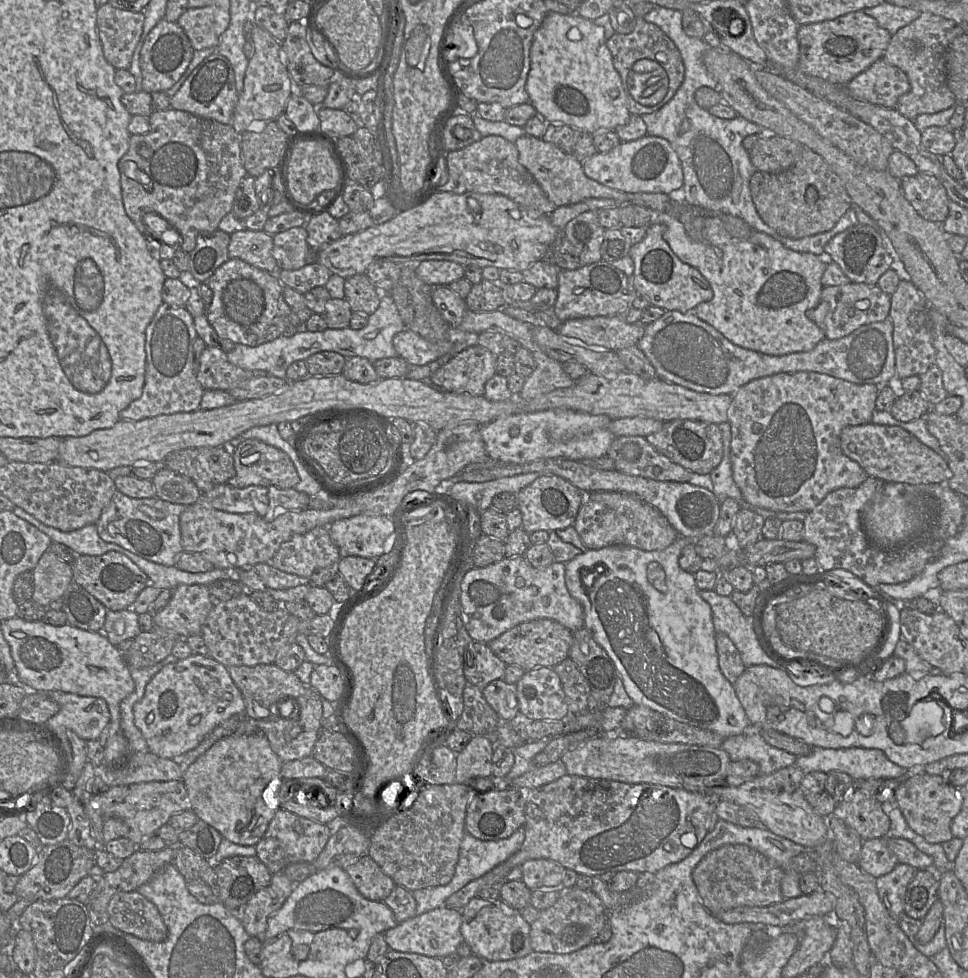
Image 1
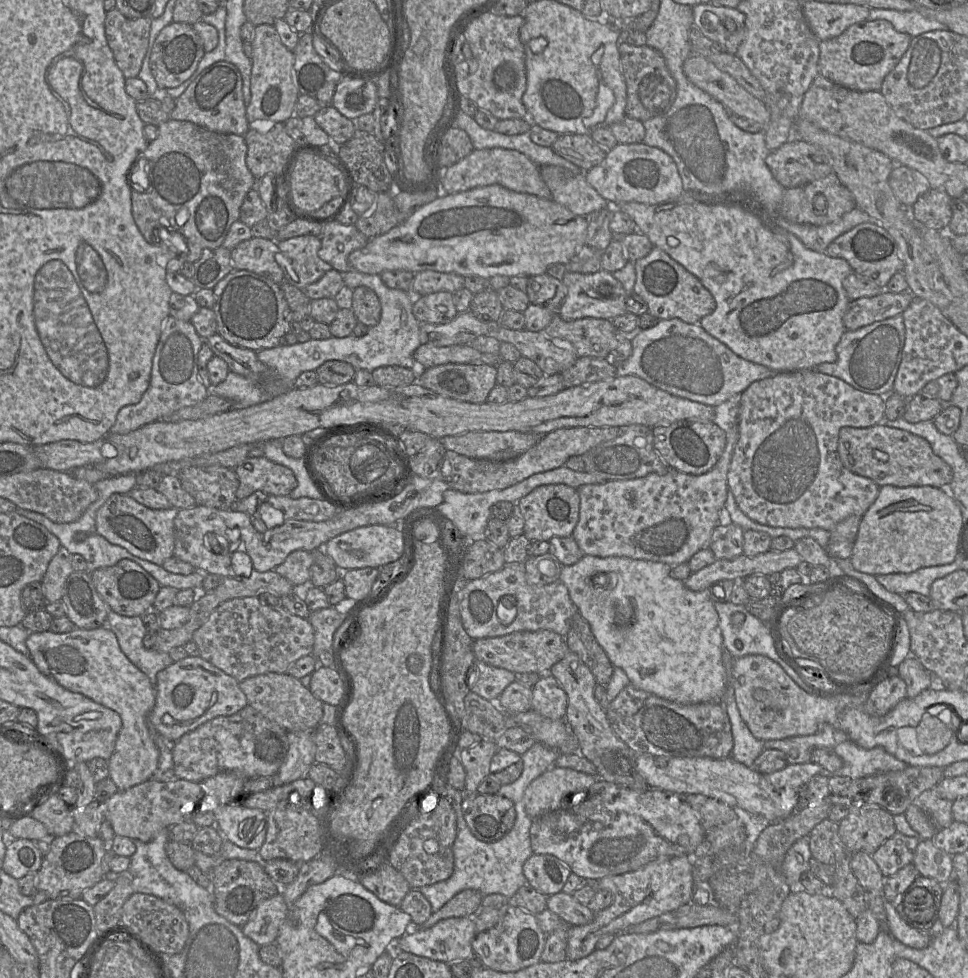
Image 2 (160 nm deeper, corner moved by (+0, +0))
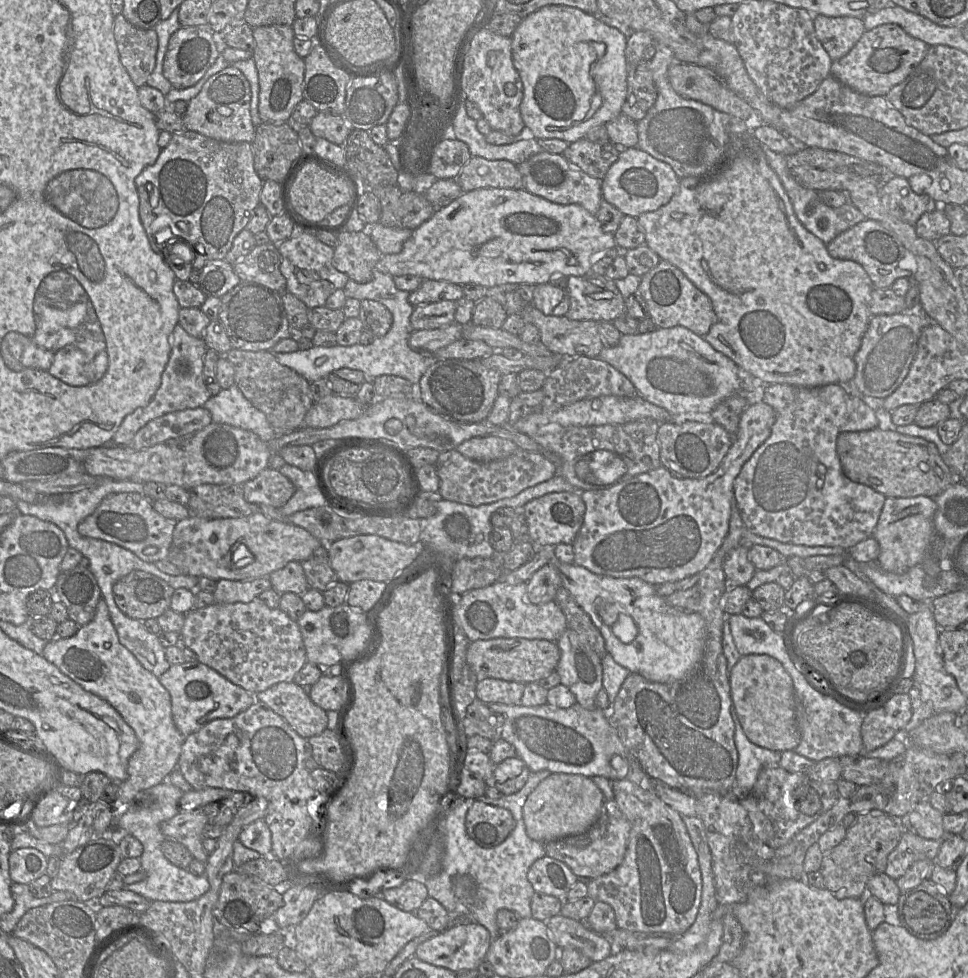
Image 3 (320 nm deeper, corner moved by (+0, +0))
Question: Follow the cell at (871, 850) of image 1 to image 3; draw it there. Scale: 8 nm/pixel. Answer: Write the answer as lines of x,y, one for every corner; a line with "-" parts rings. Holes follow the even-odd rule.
906,830
895,849
888,855
885,874
893,880
902,877
918,860
932,860
937,857
942,840
928,840
913,830

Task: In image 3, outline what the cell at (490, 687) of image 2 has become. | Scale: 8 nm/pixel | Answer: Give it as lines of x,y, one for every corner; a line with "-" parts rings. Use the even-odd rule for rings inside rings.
485,678
477,682
476,696
485,704
517,705
520,704
525,685
520,682

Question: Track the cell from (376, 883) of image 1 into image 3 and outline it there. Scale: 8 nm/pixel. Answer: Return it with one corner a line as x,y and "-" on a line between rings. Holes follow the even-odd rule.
413,874
400,886
384,890
380,897
400,910
416,913
429,894
423,878

